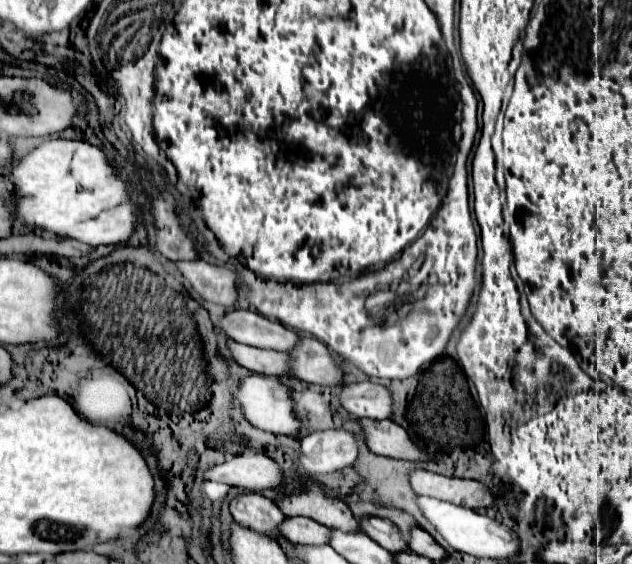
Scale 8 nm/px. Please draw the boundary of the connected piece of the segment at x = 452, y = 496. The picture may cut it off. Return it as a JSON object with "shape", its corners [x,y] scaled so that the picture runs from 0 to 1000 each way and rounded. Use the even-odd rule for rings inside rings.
{"shape":[[[660,832],[650,839],[650,860],[663,878],[710,888],[739,902],[771,902],[783,888],[780,874],[758,853],[701,846],[672,832]]]}

